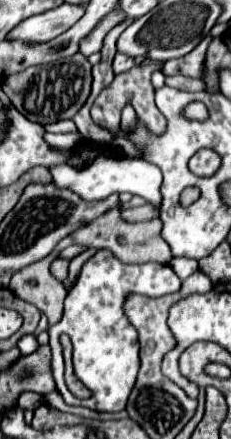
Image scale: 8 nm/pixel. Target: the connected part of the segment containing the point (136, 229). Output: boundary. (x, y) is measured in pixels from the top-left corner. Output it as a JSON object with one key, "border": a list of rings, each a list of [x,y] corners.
{"border":[[[104,213],[102,219],[106,219],[106,231],[78,231],[76,229],[72,235],[61,240],[47,257],[52,257],[53,262],[63,249],[70,246],[68,243],[72,241],[72,245],[84,245],[87,249],[108,249],[124,263],[146,263],[146,261],[168,263],[172,259],[172,251],[162,237],[163,225],[160,218],[144,221],[144,223],[124,223],[120,219],[120,213]]]}

